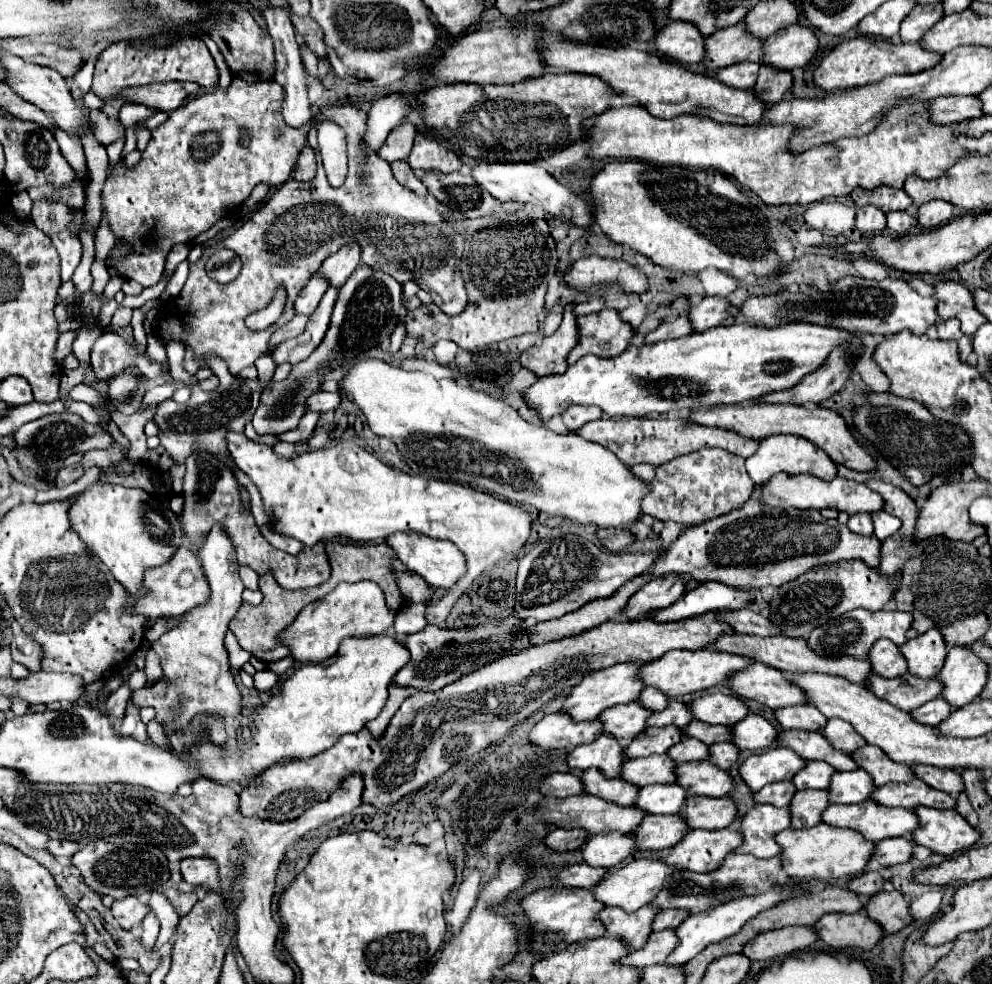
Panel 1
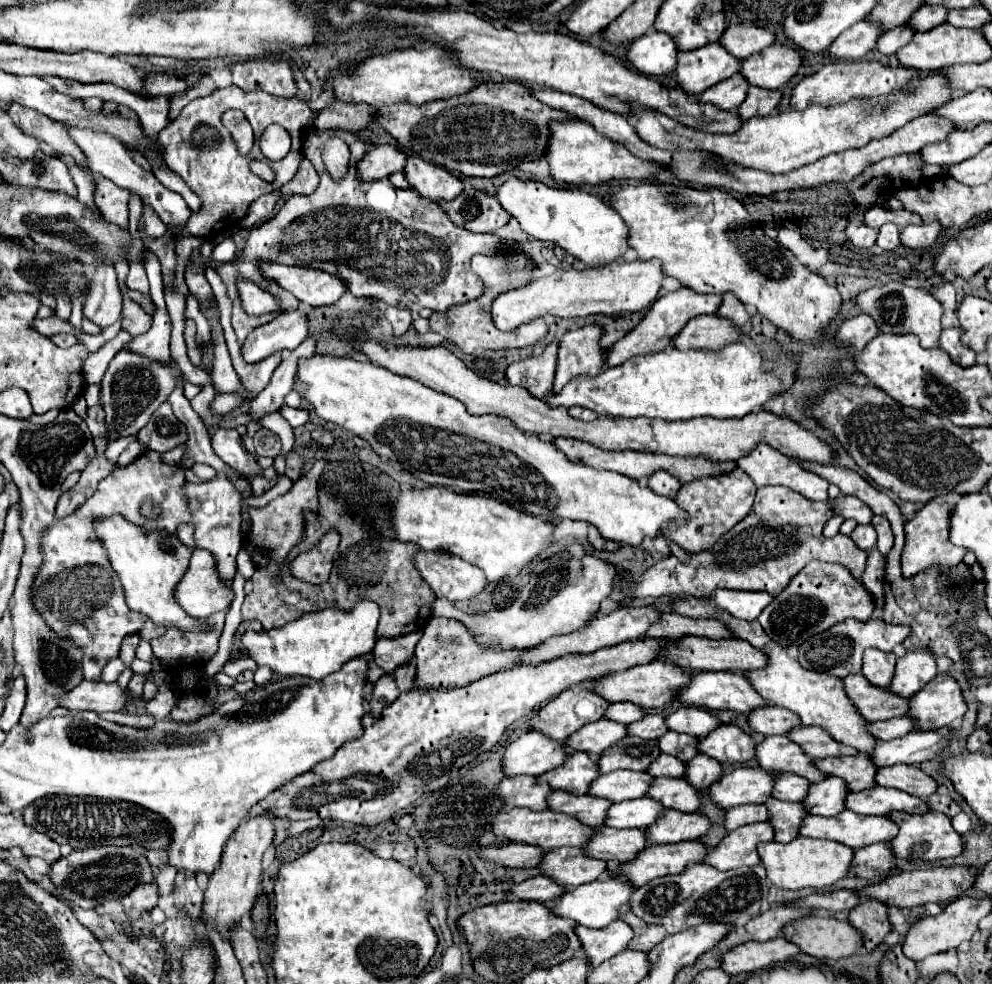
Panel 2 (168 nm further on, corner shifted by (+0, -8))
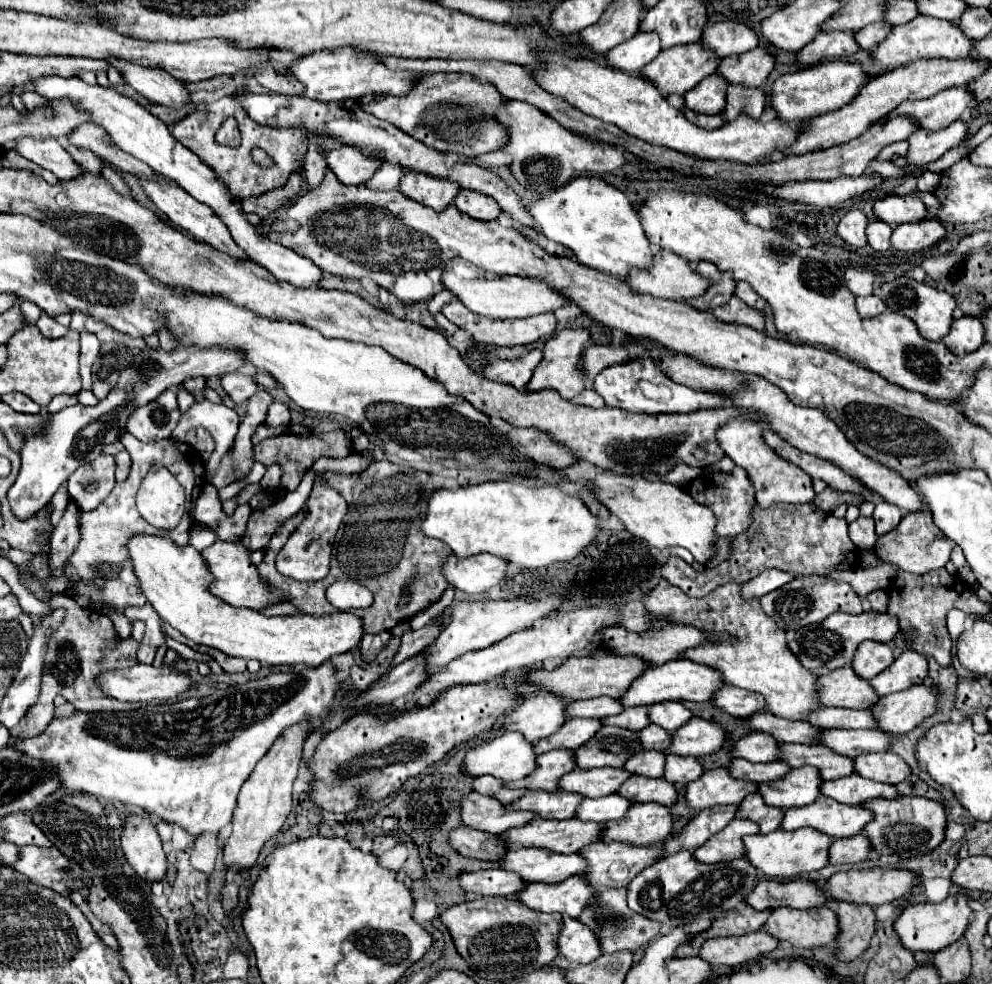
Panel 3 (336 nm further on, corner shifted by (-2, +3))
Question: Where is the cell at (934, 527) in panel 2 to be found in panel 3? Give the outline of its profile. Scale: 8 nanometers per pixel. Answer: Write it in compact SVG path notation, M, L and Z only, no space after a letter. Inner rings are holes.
M925 505L925 513L907 513L891 533L877 539L873 549L885 563L895 563L903 571L923 575L927 571L945 567L953 547L955 547L955 541L949 541L949 537L937 531L937 525L933 525L933 515Z

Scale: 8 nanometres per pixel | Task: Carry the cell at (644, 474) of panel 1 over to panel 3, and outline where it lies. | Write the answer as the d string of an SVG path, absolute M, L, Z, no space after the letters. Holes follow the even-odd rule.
M677 465L677 469L665 473L661 479L667 481L667 483L673 483L673 485L683 485L695 477L699 477L703 473L701 467L689 467L689 465Z

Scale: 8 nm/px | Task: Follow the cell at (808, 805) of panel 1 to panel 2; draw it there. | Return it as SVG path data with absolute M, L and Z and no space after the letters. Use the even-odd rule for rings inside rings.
M769 798L765 802L769 818L767 822L771 824L773 832L775 832L775 842L791 842L797 836L799 830L799 822L803 822L805 812L803 812L803 804L795 804L795 802L781 802L775 798Z

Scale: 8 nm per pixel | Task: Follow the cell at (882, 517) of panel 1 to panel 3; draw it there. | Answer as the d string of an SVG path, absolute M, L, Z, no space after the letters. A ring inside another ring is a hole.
M879 501L875 505L875 513L873 513L873 519L877 525L877 535L881 537L881 535L893 531L899 525L901 517L903 517L901 509L897 509L895 505L889 505L887 501Z

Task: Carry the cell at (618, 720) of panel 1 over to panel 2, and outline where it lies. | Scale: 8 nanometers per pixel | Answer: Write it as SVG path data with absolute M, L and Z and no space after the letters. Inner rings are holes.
M601 718L597 722L579 728L573 736L563 740L563 746L567 750L579 750L579 752L589 752L593 756L599 756L603 750L619 742L623 736L627 736L627 726Z

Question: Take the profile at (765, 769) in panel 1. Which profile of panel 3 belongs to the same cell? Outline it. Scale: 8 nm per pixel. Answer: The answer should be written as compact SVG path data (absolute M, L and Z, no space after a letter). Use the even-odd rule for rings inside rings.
M717 767L705 771L697 781L687 785L685 799L695 811L707 809L713 805L737 805L749 793L757 793L759 785L751 781L733 779L727 767Z

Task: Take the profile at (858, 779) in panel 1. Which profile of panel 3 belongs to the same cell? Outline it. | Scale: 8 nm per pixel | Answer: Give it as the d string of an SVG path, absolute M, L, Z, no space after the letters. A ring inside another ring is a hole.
M805 765L791 769L783 779L759 785L759 793L763 795L767 805L783 809L805 807L817 801L819 795L823 795L821 785L823 781L817 769L809 769L809 765Z

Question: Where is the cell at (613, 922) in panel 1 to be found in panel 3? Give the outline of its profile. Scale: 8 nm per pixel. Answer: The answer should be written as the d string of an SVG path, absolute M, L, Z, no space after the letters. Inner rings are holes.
M563 917L563 931L559 937L559 953L569 963L591 963L601 955L597 935L579 919Z

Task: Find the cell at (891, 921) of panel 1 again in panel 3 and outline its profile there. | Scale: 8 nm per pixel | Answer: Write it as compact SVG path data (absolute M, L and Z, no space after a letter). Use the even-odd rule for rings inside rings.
M839 903L837 907L839 917L839 959L841 961L853 961L857 959L871 943L871 937L875 933L877 917L873 907L869 905L851 905L851 903Z

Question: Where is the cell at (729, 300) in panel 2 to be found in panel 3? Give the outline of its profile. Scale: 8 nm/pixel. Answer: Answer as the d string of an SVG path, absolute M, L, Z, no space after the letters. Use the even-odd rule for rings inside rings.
M739 281L737 287L735 287L735 295L745 301L749 307L757 307L759 305L759 295L745 283L745 281Z

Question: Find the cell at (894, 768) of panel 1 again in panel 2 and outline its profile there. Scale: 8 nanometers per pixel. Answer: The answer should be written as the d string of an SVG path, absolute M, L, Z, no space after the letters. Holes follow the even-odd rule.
M859 752L855 756L839 756L839 758L819 758L813 760L815 768L825 776L837 776L845 782L847 790L859 792L875 786L877 768L871 764L869 756Z

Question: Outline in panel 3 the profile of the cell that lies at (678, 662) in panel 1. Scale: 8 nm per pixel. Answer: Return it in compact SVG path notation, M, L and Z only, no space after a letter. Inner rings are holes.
M597 653L597 655L581 655L581 657L573 655L557 669L553 669L553 671L537 669L537 671L531 671L529 675L525 675L525 679L527 679L527 683L535 683L541 689L553 691L559 697L565 697L571 701L593 699L593 697L601 697L601 695L609 695L609 697L617 699L649 667L651 665L645 665L645 661L641 661L641 657L617 657L613 653Z

